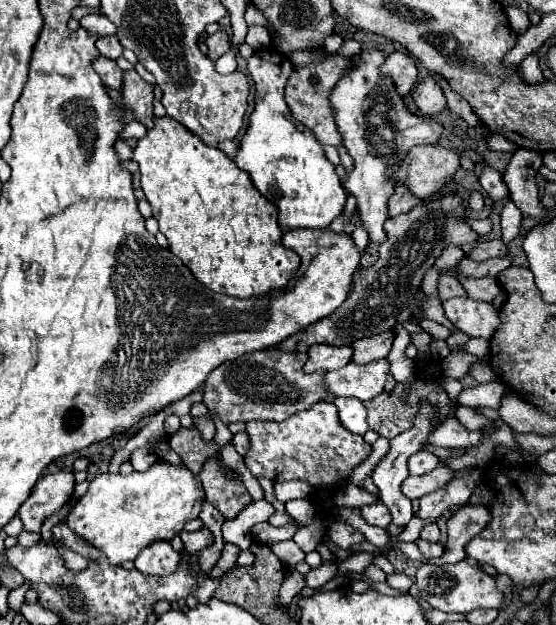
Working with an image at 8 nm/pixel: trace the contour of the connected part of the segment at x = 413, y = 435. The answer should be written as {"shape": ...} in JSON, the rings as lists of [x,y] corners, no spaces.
{"shape":[[[421,401],[419,405],[419,413],[415,415],[415,421],[413,421],[413,427],[407,429],[405,433],[401,433],[399,437],[393,437],[391,439],[391,449],[389,453],[381,459],[381,463],[375,467],[373,471],[373,483],[377,485],[379,489],[379,497],[381,497],[381,503],[385,503],[393,515],[393,523],[395,525],[407,525],[409,519],[413,517],[413,509],[411,509],[411,501],[407,497],[403,497],[401,493],[401,483],[407,479],[407,461],[411,455],[415,455],[417,451],[421,451],[429,439],[429,435],[435,431],[435,425],[431,423],[433,421],[433,415],[435,415],[435,405],[431,405],[429,401]]]}

